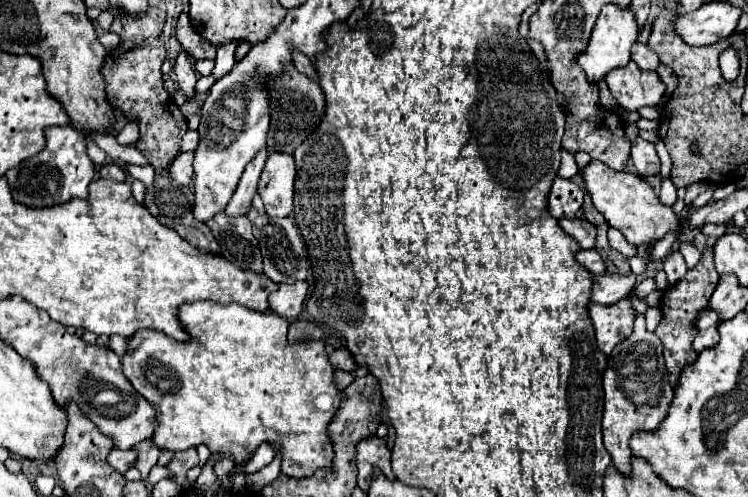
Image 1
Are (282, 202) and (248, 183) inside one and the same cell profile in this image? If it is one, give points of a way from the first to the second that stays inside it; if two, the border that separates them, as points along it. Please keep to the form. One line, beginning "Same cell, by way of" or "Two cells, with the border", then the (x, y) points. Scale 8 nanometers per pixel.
Two cells, with the border (257, 193), (258, 182), (262, 170), (264, 169), (266, 158), (268, 157), (269, 152)

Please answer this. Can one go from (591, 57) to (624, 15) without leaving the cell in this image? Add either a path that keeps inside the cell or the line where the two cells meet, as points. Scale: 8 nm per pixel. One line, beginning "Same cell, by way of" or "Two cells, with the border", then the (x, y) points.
Same cell, by way of (612, 36)

